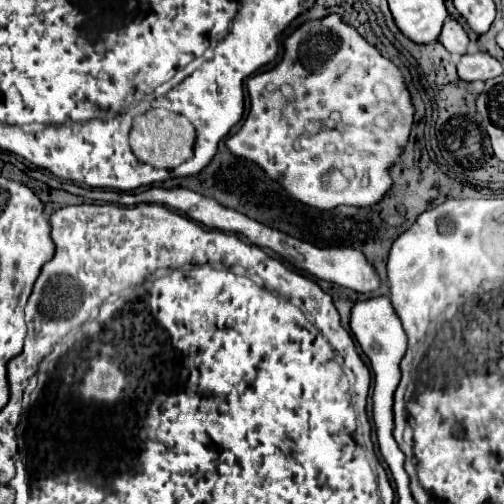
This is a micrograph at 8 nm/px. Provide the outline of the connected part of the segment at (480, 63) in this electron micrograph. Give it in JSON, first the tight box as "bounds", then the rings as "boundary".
{"bounds":[458,53,502,81],"boundary":[[[466,53],[458,59],[458,77],[464,81],[486,81],[502,75],[502,65],[488,53]]]}

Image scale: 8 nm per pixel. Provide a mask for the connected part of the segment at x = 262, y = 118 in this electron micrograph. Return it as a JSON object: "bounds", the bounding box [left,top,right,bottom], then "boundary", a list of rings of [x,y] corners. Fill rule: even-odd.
{"bounds":[226,15,414,209],"boundary":[[[328,15],[320,21],[306,21],[286,39],[282,61],[274,69],[250,77],[246,85],[252,107],[244,125],[236,135],[228,137],[226,145],[236,157],[258,163],[270,179],[276,179],[286,189],[290,197],[296,197],[314,209],[334,209],[336,205],[370,207],[392,187],[388,169],[396,163],[402,145],[406,145],[414,119],[410,93],[398,67],[384,59],[374,45],[338,15]],[[296,81],[328,81],[326,109],[324,89],[302,89]],[[284,87],[292,91],[292,97],[282,91]],[[280,107],[284,109],[282,121]],[[364,137],[372,137],[372,145],[368,145]]]}

